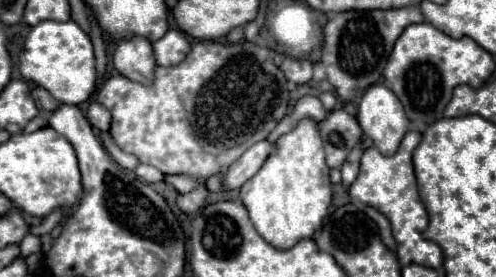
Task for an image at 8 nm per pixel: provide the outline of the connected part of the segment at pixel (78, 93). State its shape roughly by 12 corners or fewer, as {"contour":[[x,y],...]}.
{"contour":[[41,21],[19,71],[59,103],[97,81],[91,39],[75,21]]}

